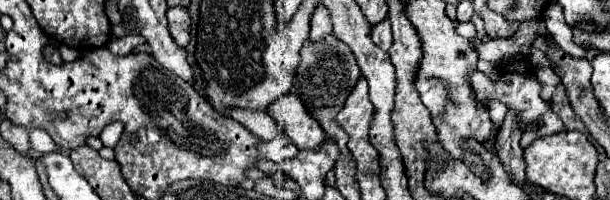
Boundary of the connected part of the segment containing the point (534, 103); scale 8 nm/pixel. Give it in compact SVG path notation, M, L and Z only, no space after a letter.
M483 72L473 74L473 92L477 94L477 100L487 104L489 100L499 100L519 112L521 128L527 126L527 122L539 122L539 118L549 112L549 102L541 100L539 90L541 82L533 74L513 76L507 72L501 72L499 82L491 82Z

